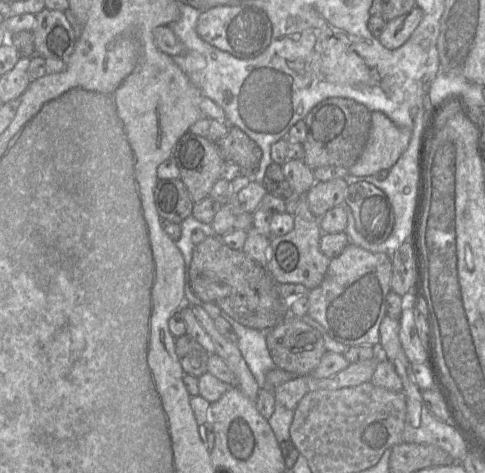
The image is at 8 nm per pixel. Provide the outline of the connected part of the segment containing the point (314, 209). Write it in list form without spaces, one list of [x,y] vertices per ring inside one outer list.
[[[343,178],[316,181],[306,193],[311,212],[321,218],[328,210],[344,203],[348,184]]]

